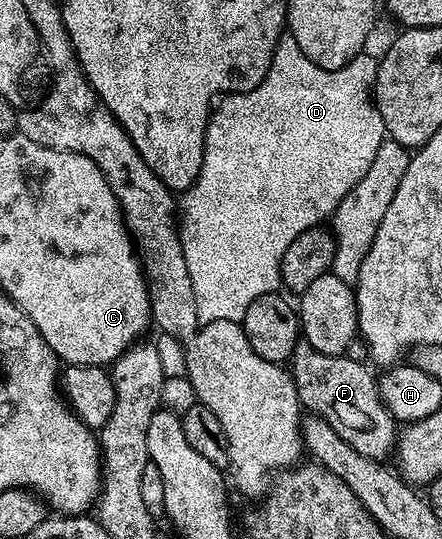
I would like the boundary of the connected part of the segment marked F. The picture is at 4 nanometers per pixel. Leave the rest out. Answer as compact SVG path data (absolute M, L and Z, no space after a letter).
M302 339L290 356L288 372L294 378L299 406L307 414L324 419L328 427L332 427L344 443L360 451L360 455L382 459L389 449L391 452L395 448L396 422L382 401L378 381L350 355L324 355Z

